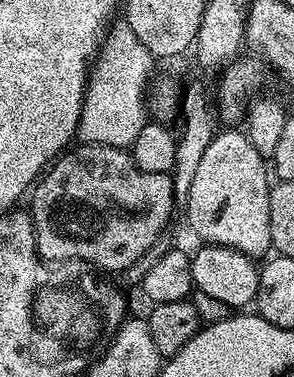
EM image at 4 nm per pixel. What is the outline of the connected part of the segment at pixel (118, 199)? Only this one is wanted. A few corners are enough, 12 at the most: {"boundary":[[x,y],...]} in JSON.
{"boundary":[[84,142],[32,189],[42,260],[124,273],[175,209],[170,173]]}

